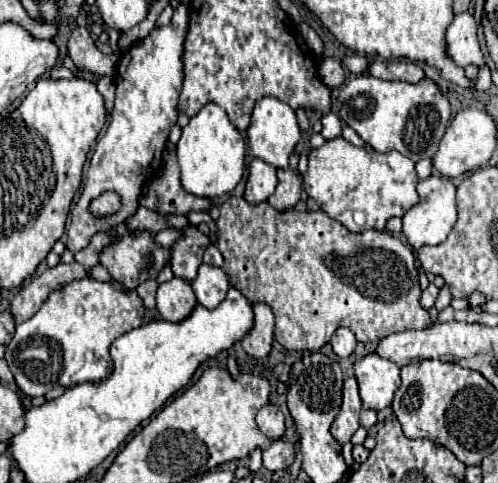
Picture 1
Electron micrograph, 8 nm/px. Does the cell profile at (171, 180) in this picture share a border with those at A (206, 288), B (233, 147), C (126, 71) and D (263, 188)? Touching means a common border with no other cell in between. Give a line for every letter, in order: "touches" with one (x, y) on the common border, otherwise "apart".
A: apart
B: touches (181, 184)
C: touches (162, 157)
D: apart

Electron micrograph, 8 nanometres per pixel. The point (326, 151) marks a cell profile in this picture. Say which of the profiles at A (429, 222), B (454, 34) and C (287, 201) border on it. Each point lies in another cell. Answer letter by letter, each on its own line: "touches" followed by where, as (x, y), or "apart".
A: touches (417, 202)
B: apart
C: touches (302, 184)

